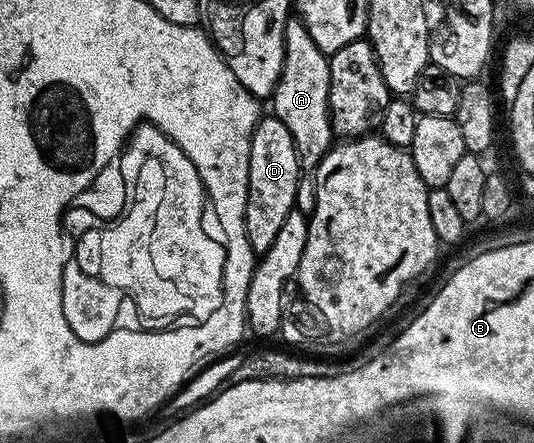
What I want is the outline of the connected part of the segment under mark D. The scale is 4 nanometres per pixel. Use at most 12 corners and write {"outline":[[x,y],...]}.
{"outline":[[275,116],[250,136],[246,240],[265,254],[296,204],[294,136]]}

